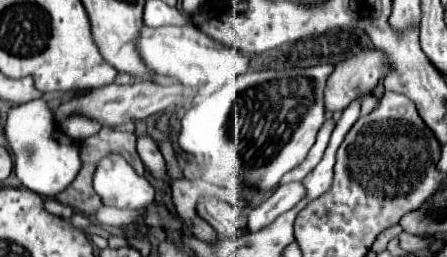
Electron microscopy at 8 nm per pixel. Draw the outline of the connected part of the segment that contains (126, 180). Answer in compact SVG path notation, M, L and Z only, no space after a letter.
M109 154L97 164L93 188L107 206L145 208L155 200L155 188L139 176L123 156Z

